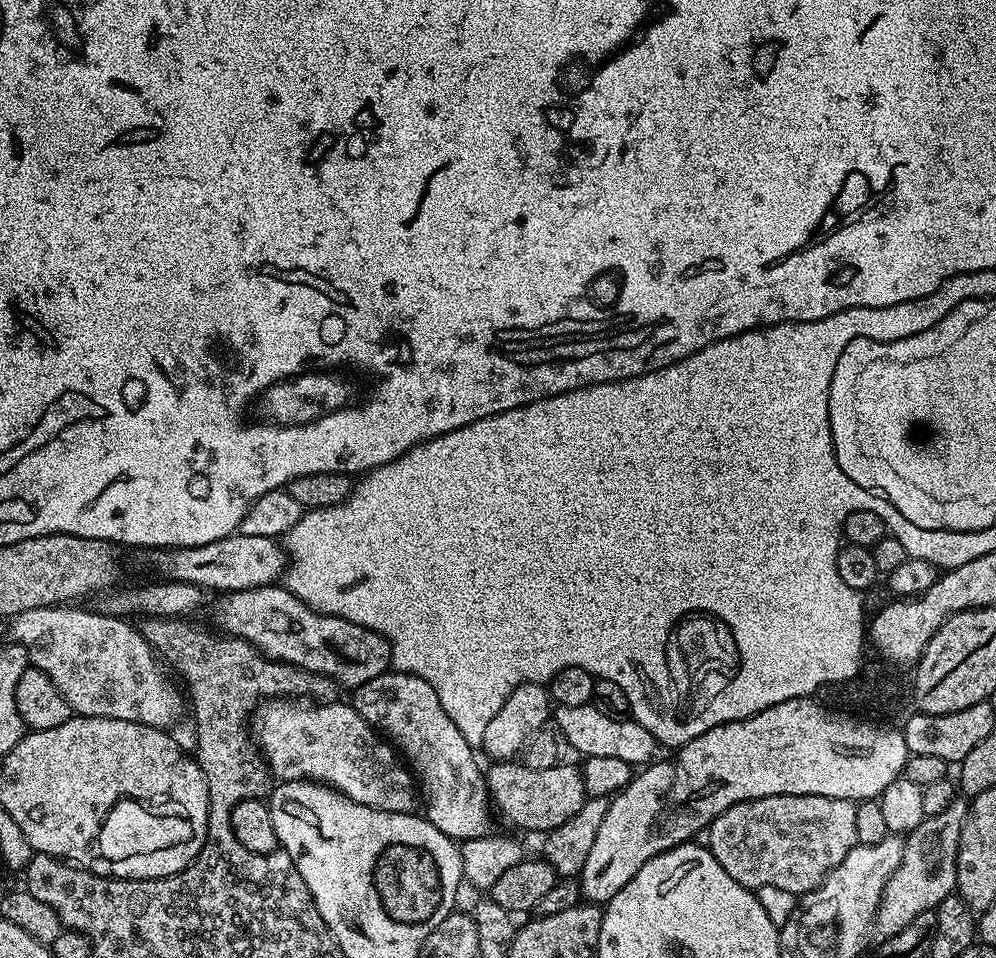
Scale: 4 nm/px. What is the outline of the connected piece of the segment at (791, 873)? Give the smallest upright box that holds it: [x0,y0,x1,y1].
[707,794,858,894]

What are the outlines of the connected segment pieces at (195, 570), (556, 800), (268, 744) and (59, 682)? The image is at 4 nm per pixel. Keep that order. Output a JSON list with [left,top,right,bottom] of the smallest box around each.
[[143,531,286,594],[486,762,586,834],[254,698,418,813],[11,606,186,729]]

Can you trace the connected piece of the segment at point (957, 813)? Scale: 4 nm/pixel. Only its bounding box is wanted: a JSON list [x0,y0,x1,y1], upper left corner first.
[874,798,969,937]

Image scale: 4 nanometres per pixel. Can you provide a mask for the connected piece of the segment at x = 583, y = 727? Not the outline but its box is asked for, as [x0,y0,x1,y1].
[554,703,657,766]

